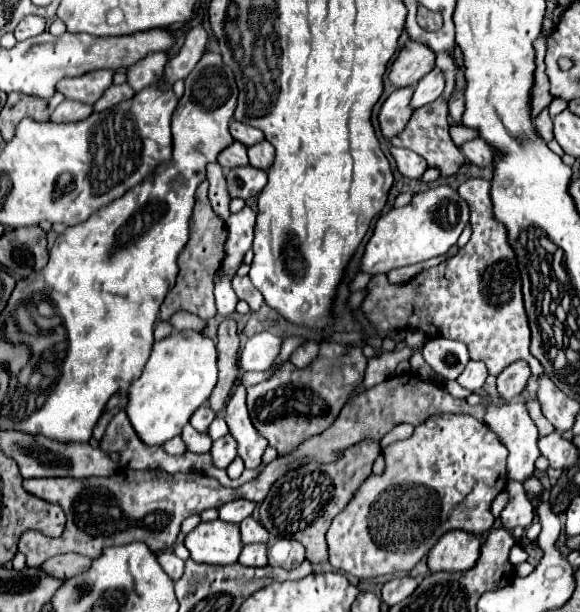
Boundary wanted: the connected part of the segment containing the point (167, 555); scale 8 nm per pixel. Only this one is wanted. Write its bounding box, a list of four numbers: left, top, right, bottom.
[158,552,184,582]

